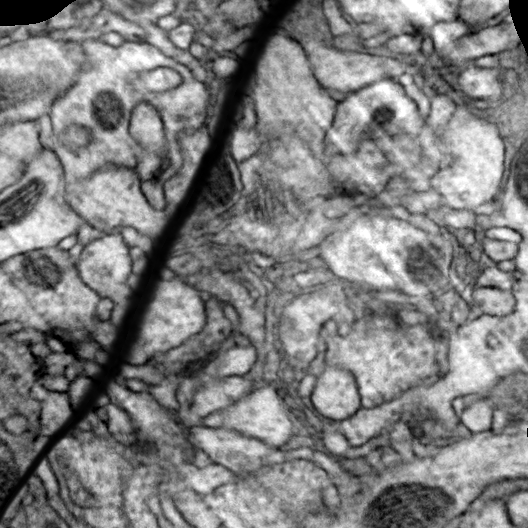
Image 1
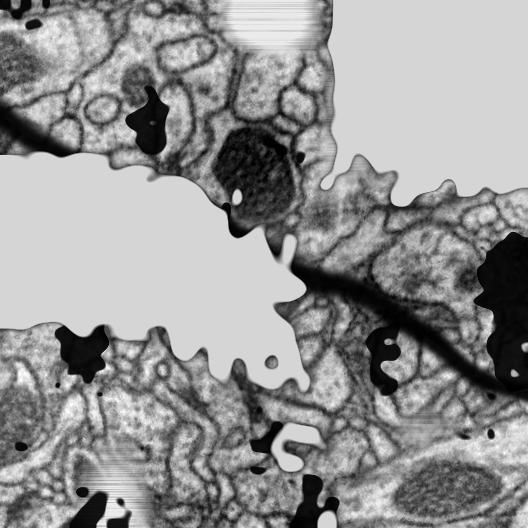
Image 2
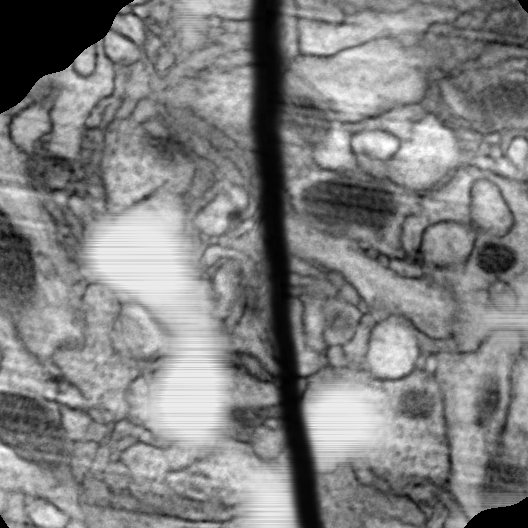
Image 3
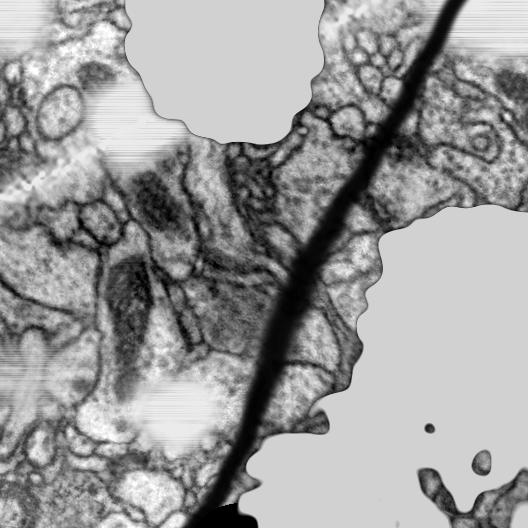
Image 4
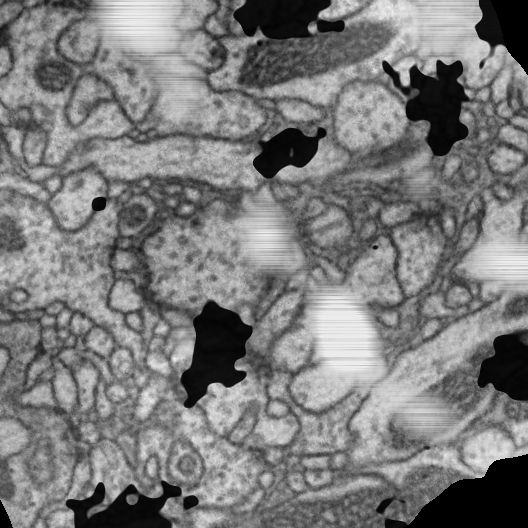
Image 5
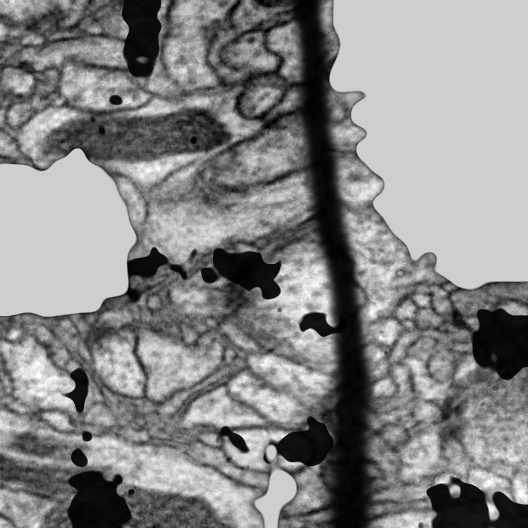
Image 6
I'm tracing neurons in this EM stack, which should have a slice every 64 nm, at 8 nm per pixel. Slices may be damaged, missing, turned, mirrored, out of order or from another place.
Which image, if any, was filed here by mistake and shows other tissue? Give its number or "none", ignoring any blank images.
none

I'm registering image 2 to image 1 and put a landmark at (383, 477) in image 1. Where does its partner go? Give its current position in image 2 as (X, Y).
(428, 452)

